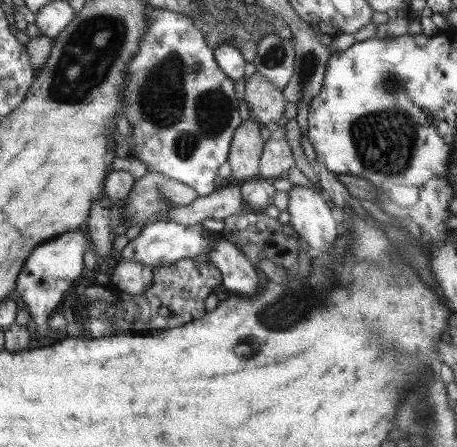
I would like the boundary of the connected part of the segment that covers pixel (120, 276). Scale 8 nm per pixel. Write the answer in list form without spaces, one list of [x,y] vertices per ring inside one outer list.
[[[120,259],[111,273],[111,285],[130,295],[140,295],[152,283],[154,272],[154,268],[139,261]]]

